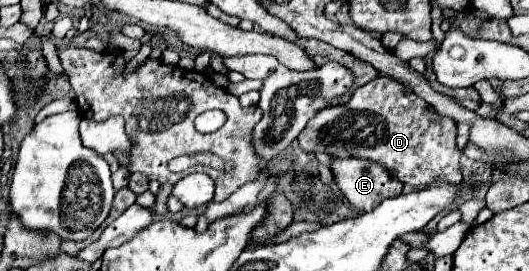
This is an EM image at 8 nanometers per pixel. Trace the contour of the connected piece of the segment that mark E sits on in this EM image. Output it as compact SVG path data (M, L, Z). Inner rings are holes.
M334 158L332 172L344 198L360 212L372 210L378 202L382 202L382 198L394 198L402 194L404 188L402 182L386 174L384 166L372 162L358 162L356 158Z

